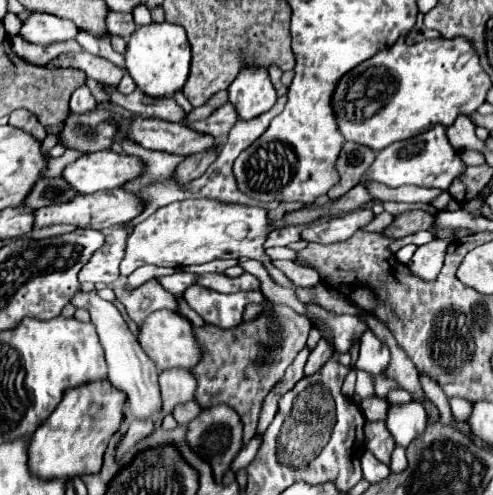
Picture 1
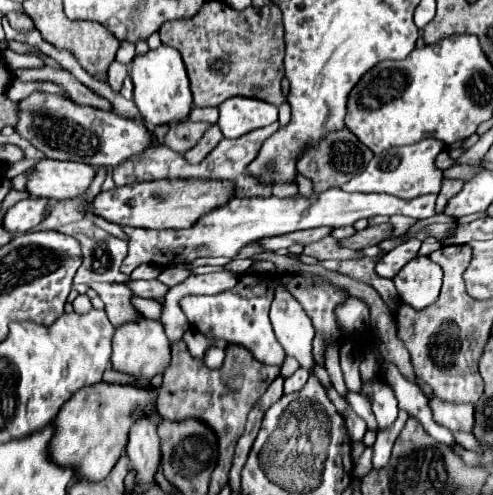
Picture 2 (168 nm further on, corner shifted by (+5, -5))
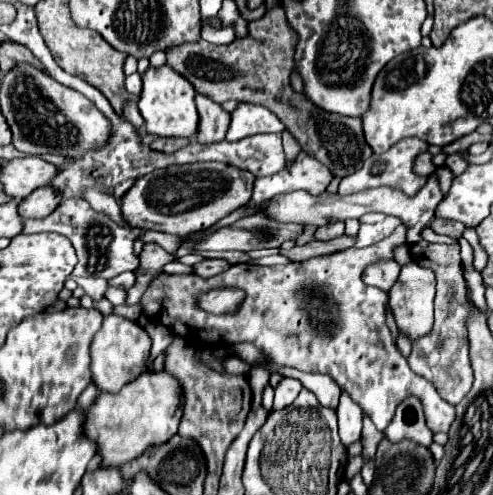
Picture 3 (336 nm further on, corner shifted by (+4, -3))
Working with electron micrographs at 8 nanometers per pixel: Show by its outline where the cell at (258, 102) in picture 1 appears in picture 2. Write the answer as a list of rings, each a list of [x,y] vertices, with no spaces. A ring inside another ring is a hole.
[[[228,98],[220,104],[218,126],[224,138],[240,138],[250,130],[264,128],[278,120],[278,108],[256,98]]]

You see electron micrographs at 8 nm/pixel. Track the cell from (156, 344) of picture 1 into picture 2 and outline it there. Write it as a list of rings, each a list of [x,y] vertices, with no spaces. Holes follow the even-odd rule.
[[[142,318],[136,322],[126,322],[124,326],[118,326],[112,336],[112,370],[130,374],[134,378],[150,380],[156,374],[162,374],[164,368],[170,362],[170,342],[164,334],[164,328],[158,320]]]

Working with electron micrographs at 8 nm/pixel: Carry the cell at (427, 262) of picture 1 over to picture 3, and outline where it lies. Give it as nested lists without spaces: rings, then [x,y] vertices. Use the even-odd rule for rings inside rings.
[[[409,262],[401,268],[401,274],[395,286],[389,290],[389,306],[395,314],[397,326],[411,340],[425,336],[433,326],[433,298],[435,298],[435,272],[431,268],[423,268],[417,262]]]

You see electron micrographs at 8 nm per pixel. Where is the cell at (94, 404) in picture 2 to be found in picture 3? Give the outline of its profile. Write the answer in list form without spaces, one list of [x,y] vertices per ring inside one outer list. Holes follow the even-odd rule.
[[[143,372],[137,380],[125,384],[119,392],[101,392],[89,406],[83,436],[97,444],[97,454],[103,466],[123,466],[137,458],[149,444],[163,444],[179,428],[179,418],[173,418],[181,404],[181,386],[167,372]]]

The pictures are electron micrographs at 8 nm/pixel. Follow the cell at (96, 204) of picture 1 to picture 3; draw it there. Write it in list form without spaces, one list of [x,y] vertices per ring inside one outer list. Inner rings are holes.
[[[201,162],[201,164],[185,164],[173,166],[165,170],[157,170],[153,174],[141,176],[121,198],[121,214],[123,220],[139,230],[159,230],[175,236],[189,236],[193,232],[209,228],[219,222],[223,216],[233,210],[245,206],[251,200],[253,192],[253,174],[241,172],[239,168],[231,168],[221,162]],[[145,224],[151,224],[147,228]],[[155,224],[155,228],[153,228]]]

